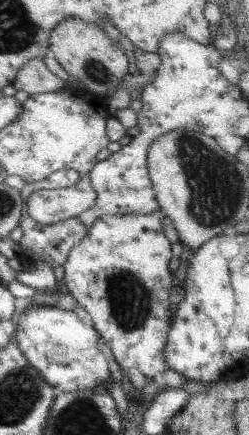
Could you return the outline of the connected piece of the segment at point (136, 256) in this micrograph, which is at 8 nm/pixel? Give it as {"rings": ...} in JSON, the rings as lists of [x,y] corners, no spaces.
{"rings":[[[159,211],[148,215],[101,215],[88,228],[86,235],[68,252],[64,268],[64,281],[68,293],[90,316],[97,335],[111,349],[114,361],[126,373],[130,385],[136,391],[154,377],[166,371],[167,363],[163,358],[163,347],[173,319],[174,307],[168,300],[172,289],[172,272],[168,269],[171,243],[166,239],[161,226],[164,218]]]}

